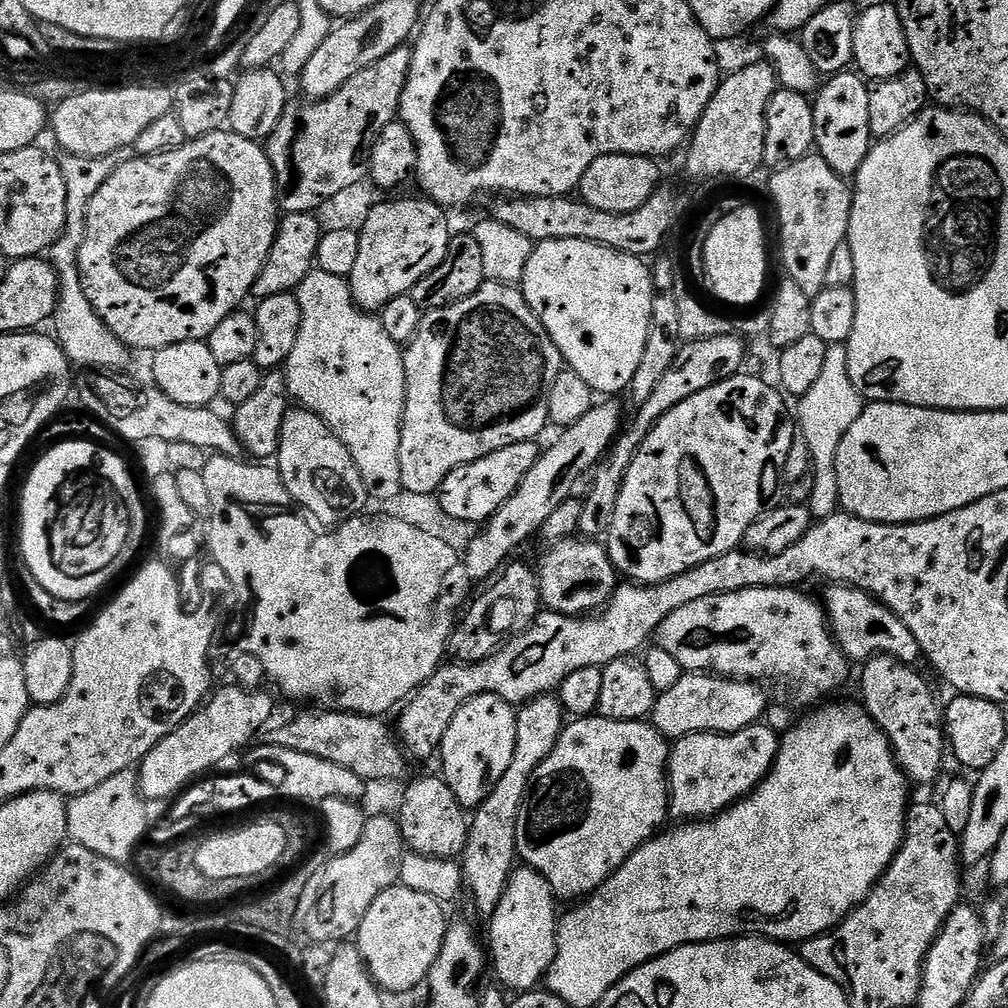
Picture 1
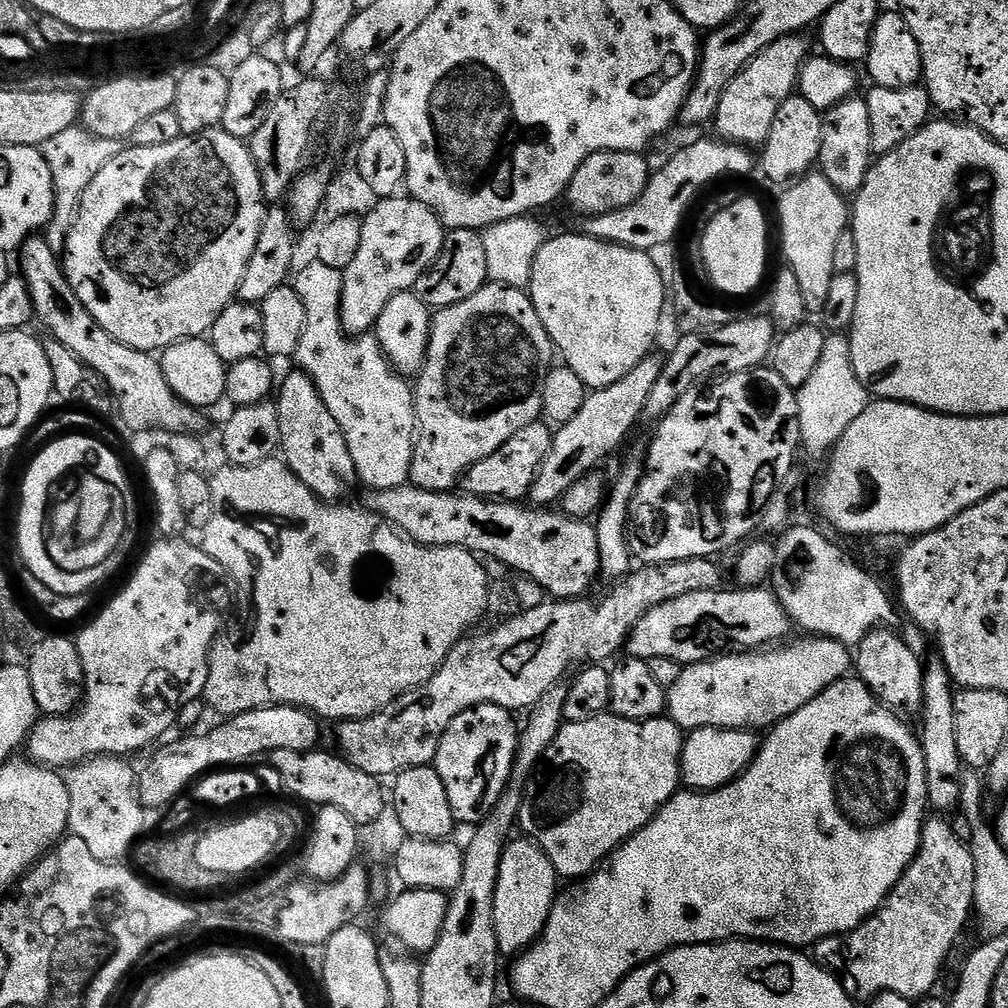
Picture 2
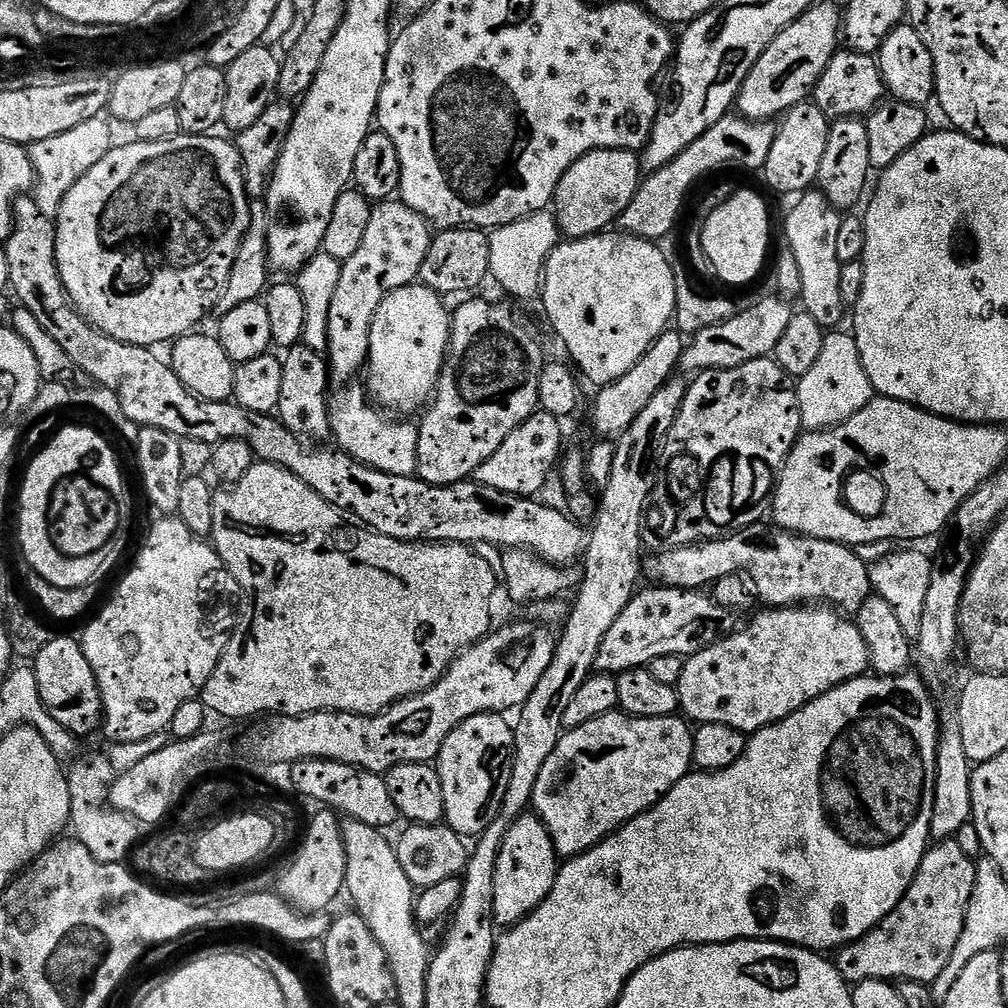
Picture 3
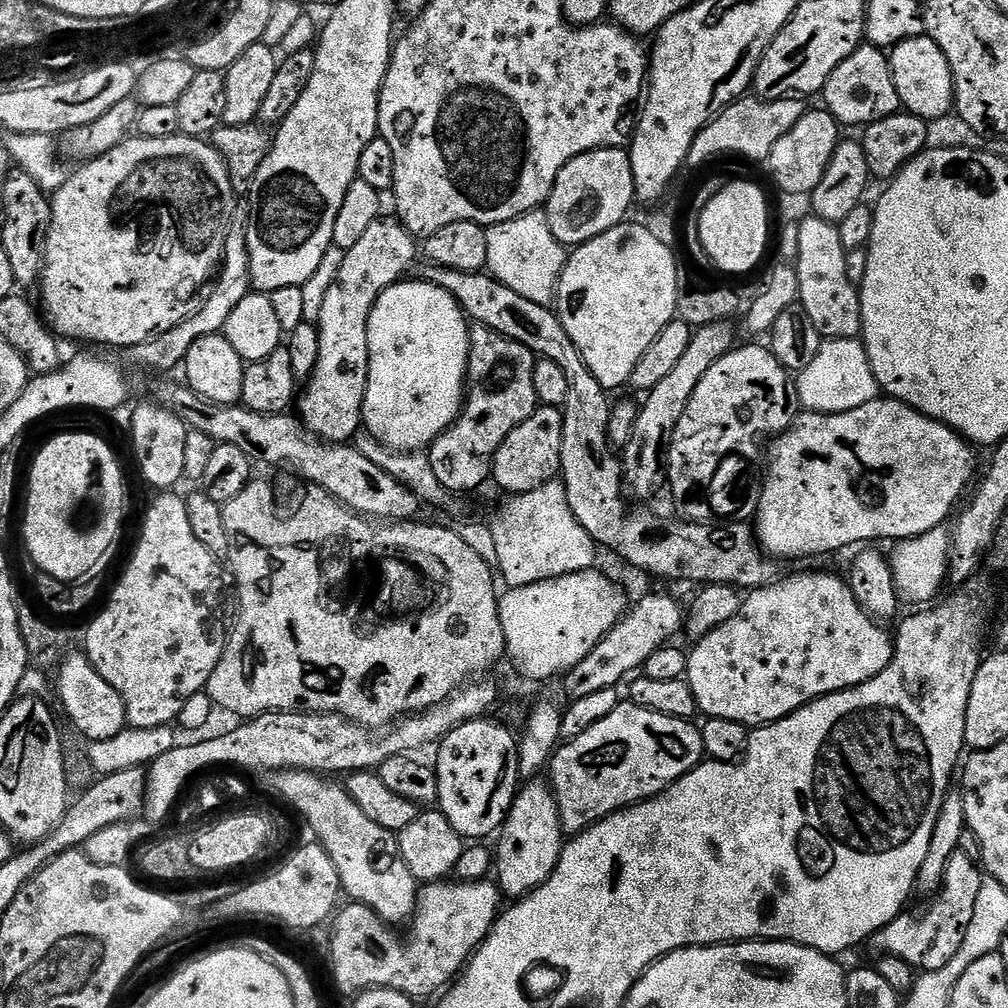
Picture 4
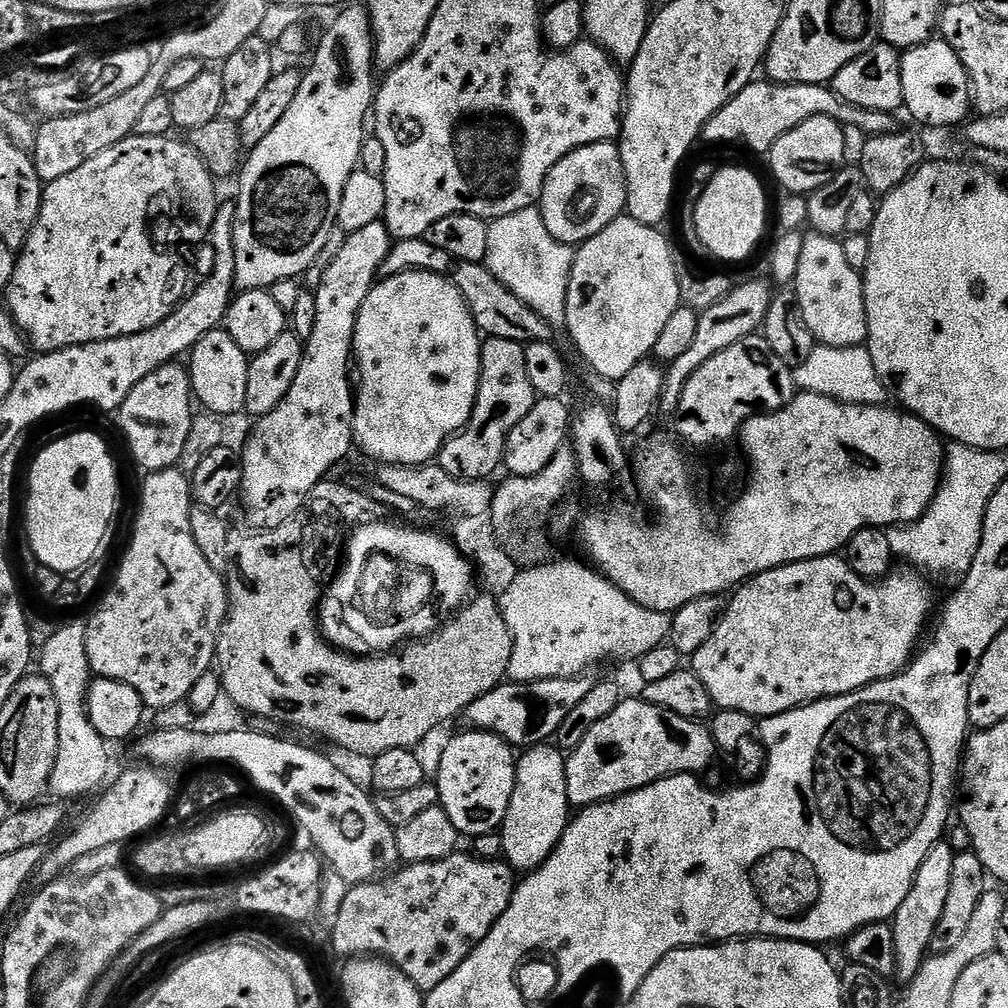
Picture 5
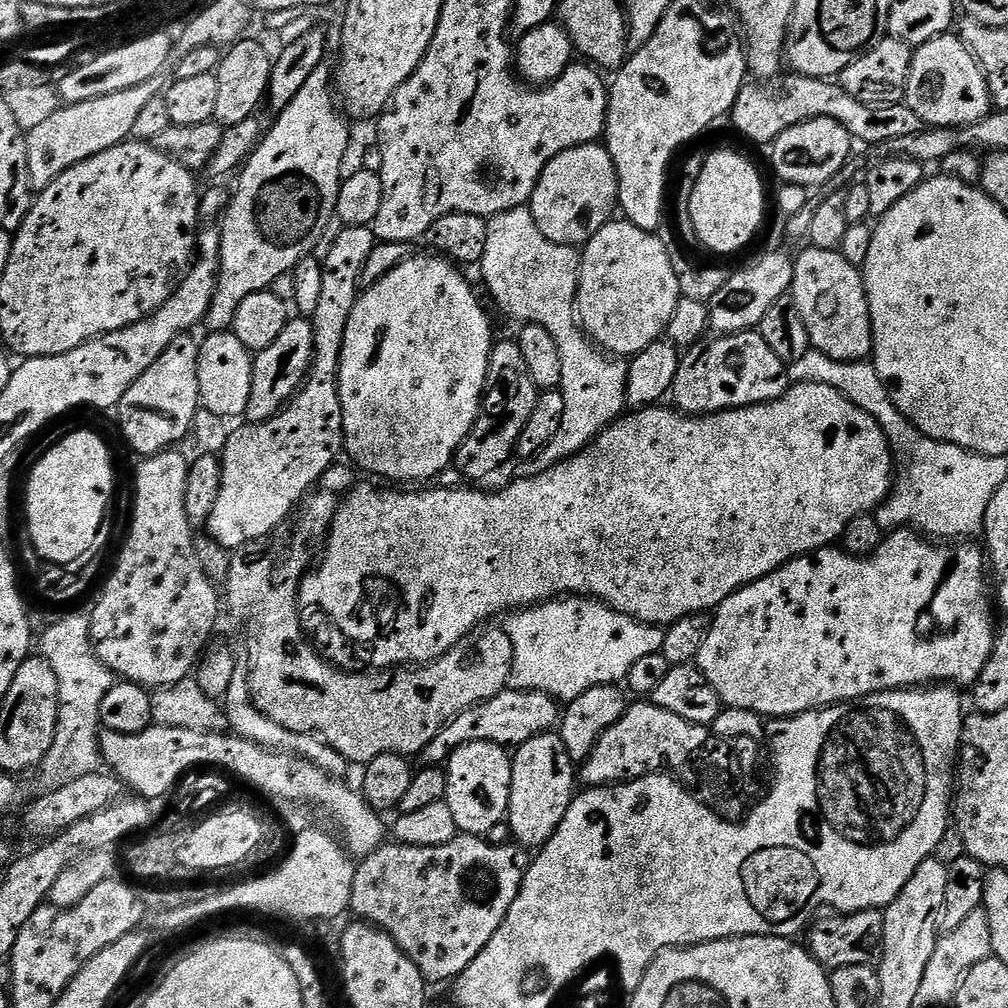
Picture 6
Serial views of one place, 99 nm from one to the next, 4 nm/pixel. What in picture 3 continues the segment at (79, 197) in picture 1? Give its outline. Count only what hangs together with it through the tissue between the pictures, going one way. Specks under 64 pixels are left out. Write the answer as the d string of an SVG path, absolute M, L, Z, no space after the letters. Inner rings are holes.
M103 115L86 118L82 126L74 126L74 130L66 130L66 134L54 134L54 138L42 138L42 142L34 142L28 148L28 157L36 171L34 199L38 202L38 210L46 214L46 218L56 219L62 206L62 198L70 194L70 186L86 174L86 170L98 166L106 154L114 147L112 128L104 121Z

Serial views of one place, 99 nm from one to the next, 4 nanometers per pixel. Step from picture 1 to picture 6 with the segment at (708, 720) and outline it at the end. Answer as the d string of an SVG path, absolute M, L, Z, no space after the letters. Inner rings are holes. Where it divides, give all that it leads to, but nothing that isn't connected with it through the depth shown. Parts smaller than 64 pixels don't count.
M909 527L889 531L884 541L868 556L851 556L843 547L829 546L798 556L788 564L783 564L766 578L740 588L730 598L726 598L715 609L712 628L702 642L694 661L700 673L714 686L721 705L756 712L761 718L787 718L801 716L804 712L815 712L834 704L851 704L872 696L875 692L891 692L898 688L932 686L943 682L948 686L971 686L982 674L986 662L996 645L997 625L992 625L993 601L990 599L990 576L986 571L986 552L976 542L933 542L919 531Z

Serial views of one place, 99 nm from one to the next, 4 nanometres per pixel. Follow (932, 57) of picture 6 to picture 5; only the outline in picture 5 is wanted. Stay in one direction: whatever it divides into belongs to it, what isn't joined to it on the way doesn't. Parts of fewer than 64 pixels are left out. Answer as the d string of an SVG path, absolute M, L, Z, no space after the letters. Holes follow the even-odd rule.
M942 38L928 40L922 46L909 48L901 55L904 108L923 127L960 126L969 119L973 107L968 75L954 50Z

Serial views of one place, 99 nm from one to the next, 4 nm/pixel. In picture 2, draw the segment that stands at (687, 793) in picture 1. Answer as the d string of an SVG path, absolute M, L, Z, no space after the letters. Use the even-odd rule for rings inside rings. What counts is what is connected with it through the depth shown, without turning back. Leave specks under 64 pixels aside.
M746 728L691 729L685 735L684 749L680 755L680 778L683 787L698 792L725 788L731 780L737 780L752 765L752 759L756 757L761 743L761 737Z

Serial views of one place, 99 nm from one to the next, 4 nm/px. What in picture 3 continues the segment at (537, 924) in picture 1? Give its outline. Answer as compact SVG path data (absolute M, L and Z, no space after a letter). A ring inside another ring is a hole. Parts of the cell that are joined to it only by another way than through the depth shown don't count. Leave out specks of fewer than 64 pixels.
M534 814L519 816L514 822L514 826L510 826L510 830L506 830L506 838L500 847L498 862L494 870L493 921L497 925L504 924L503 926L511 926L525 920L550 894L550 890L556 881L557 871L558 857L556 855L556 843L550 838L544 823Z

